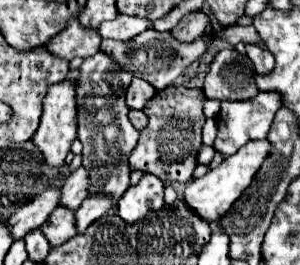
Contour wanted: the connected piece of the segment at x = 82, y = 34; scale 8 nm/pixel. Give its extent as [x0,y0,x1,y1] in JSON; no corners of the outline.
[48,17,102,59]

